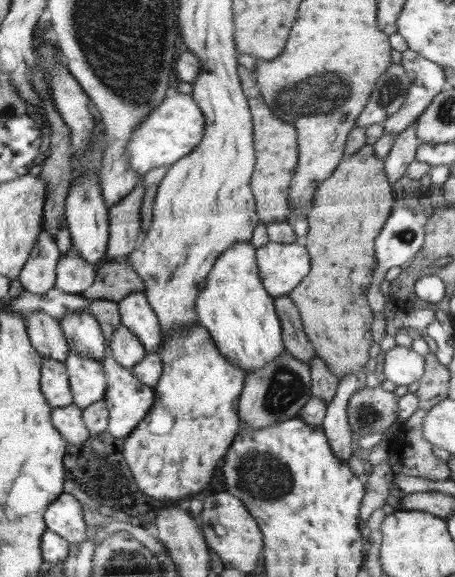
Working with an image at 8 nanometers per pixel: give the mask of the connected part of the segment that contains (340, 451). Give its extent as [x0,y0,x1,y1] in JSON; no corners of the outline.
[322,373,359,464]

